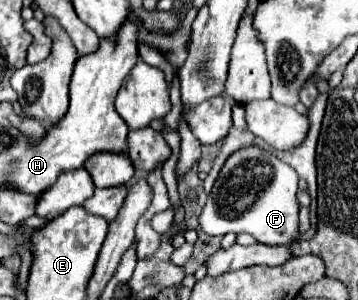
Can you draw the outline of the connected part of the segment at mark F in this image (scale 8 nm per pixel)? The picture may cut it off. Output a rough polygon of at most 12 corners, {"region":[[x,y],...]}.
{"region":[[272,150],[226,158],[200,226],[298,238],[298,174]]}

